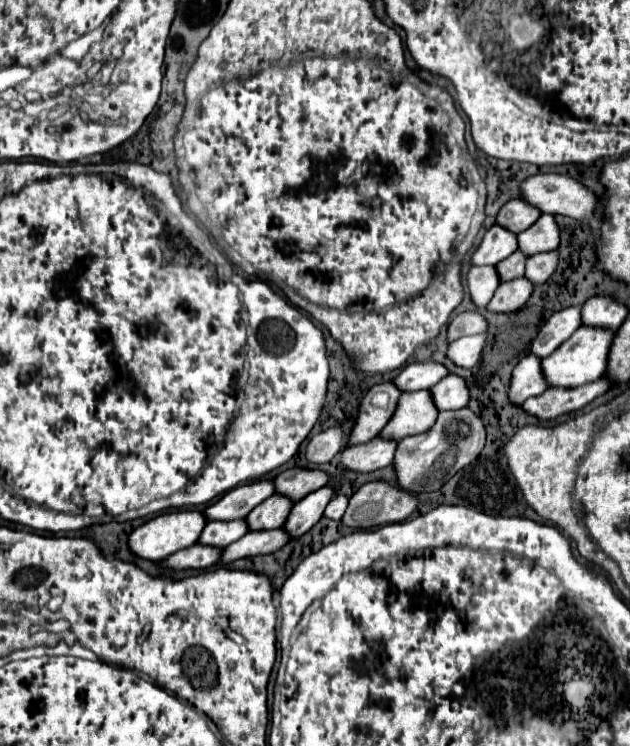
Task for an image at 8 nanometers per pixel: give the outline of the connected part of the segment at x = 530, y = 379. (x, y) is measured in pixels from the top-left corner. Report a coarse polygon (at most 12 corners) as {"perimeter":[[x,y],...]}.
{"perimeter":[[528,354],[512,372],[510,402],[550,388],[542,360]]}

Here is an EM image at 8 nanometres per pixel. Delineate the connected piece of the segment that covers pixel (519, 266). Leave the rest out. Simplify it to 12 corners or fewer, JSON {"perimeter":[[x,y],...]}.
{"perimeter":[[516,250],[498,262],[502,282],[522,276],[528,256]]}

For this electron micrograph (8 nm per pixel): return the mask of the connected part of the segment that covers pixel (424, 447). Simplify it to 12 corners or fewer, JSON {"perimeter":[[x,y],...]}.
{"perimeter":[[470,408],[438,414],[394,458],[398,486],[442,488],[480,456],[482,418]]}

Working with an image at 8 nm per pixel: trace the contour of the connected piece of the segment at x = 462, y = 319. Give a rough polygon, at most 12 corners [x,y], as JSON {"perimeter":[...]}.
{"perimeter":[[462,312],[448,326],[448,340],[486,332],[488,320]]}

